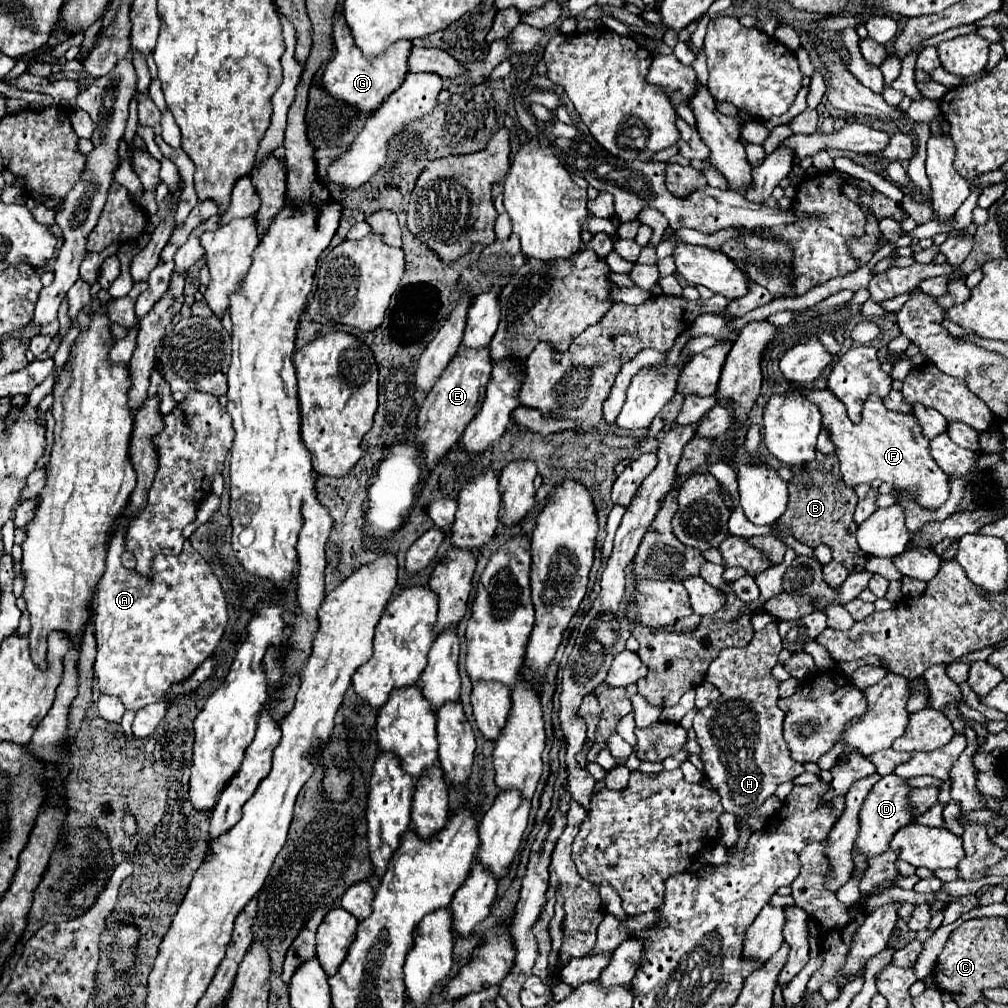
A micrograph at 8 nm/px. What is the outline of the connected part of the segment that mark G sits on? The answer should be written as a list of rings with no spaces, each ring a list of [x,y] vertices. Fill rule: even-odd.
[[[337,13],[333,19],[333,39],[335,39],[335,55],[327,63],[323,73],[323,87],[329,95],[349,105],[355,105],[361,113],[367,113],[375,109],[379,103],[383,103],[387,95],[399,89],[399,85],[407,75],[407,57],[413,47],[411,41],[393,43],[387,51],[383,51],[383,55],[367,59],[355,45],[355,39],[351,39],[351,31],[343,19],[343,13]]]

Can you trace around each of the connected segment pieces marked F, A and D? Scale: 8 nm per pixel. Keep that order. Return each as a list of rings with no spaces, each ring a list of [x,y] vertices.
[[[795,387],[801,395],[807,395],[807,399],[811,399],[819,407],[823,415],[823,429],[829,431],[829,439],[837,447],[843,481],[849,487],[887,481],[895,485],[895,493],[901,489],[909,491],[925,509],[937,509],[941,503],[945,503],[945,499],[949,497],[949,479],[939,469],[939,465],[935,465],[929,453],[929,439],[923,437],[921,427],[911,413],[891,411],[883,405],[883,399],[879,399],[879,395],[871,395],[871,399],[863,403],[861,421],[853,423],[847,417],[845,405],[831,391],[827,391],[827,387]]]
[[[123,521],[109,541],[107,569],[99,583],[97,607],[93,617],[93,633],[97,641],[95,679],[103,695],[115,695],[121,699],[125,709],[139,711],[139,707],[161,701],[171,683],[189,677],[193,669],[213,653],[225,631],[229,615],[217,577],[213,575],[209,563],[191,547],[189,541],[185,541],[181,555],[157,555],[153,559],[153,581],[147,581],[137,571],[125,569],[121,565],[121,555],[127,525],[129,523]]]
[[[885,775],[873,785],[873,789],[867,795],[867,799],[861,807],[861,813],[859,813],[859,835],[853,845],[853,855],[859,855],[865,861],[869,861],[871,857],[887,851],[889,841],[895,835],[895,831],[913,821],[913,817],[907,811],[909,809],[907,807],[907,793],[909,791],[911,789],[907,787],[907,781],[897,775]]]

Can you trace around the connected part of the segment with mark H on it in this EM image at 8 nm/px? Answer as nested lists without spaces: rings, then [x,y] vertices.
[[[769,623],[763,631],[755,633],[751,643],[743,649],[725,649],[707,669],[705,679],[719,689],[719,699],[711,701],[705,709],[695,715],[693,729],[697,733],[697,743],[703,749],[701,761],[705,765],[705,777],[715,785],[721,795],[721,805],[733,815],[747,815],[763,805],[771,797],[777,785],[795,779],[805,769],[801,763],[795,763],[789,755],[787,743],[783,739],[783,711],[777,707],[779,699],[779,681],[771,675],[771,669],[777,665],[777,655],[781,651],[781,637],[777,633],[777,623]]]

